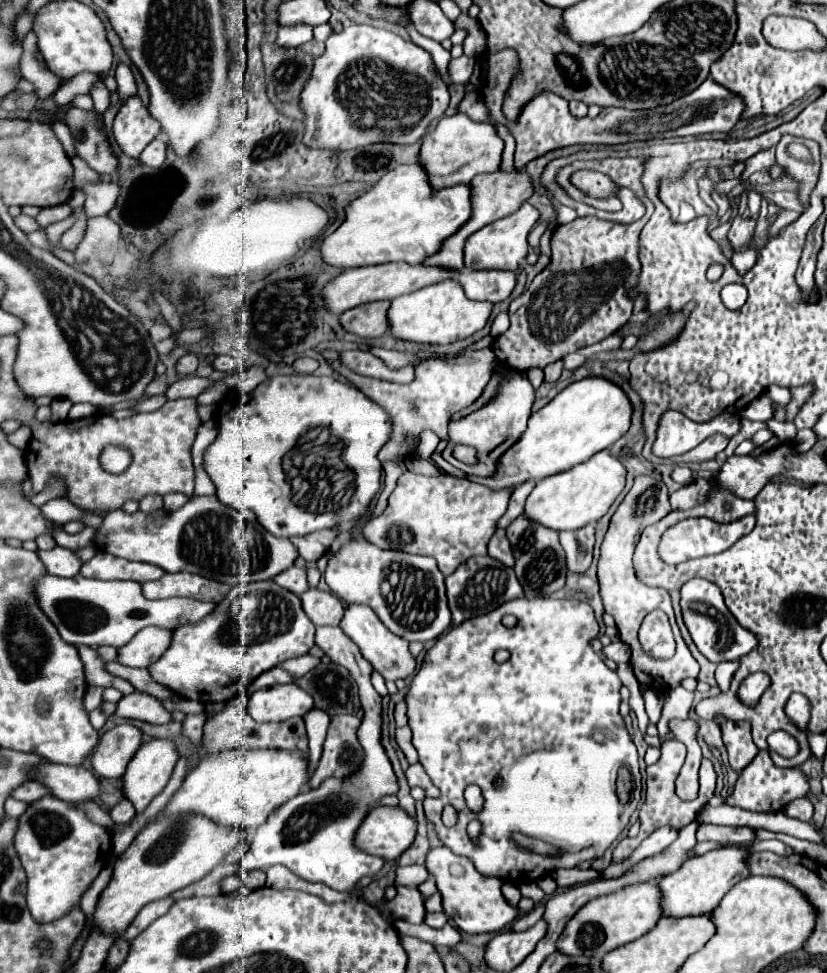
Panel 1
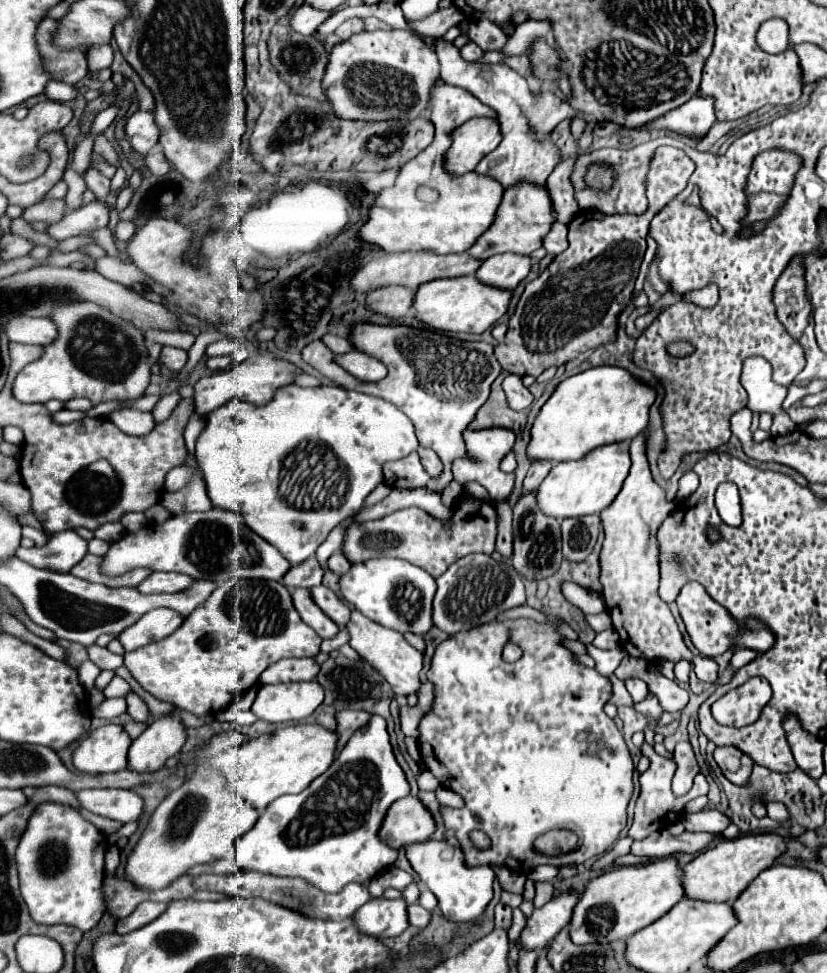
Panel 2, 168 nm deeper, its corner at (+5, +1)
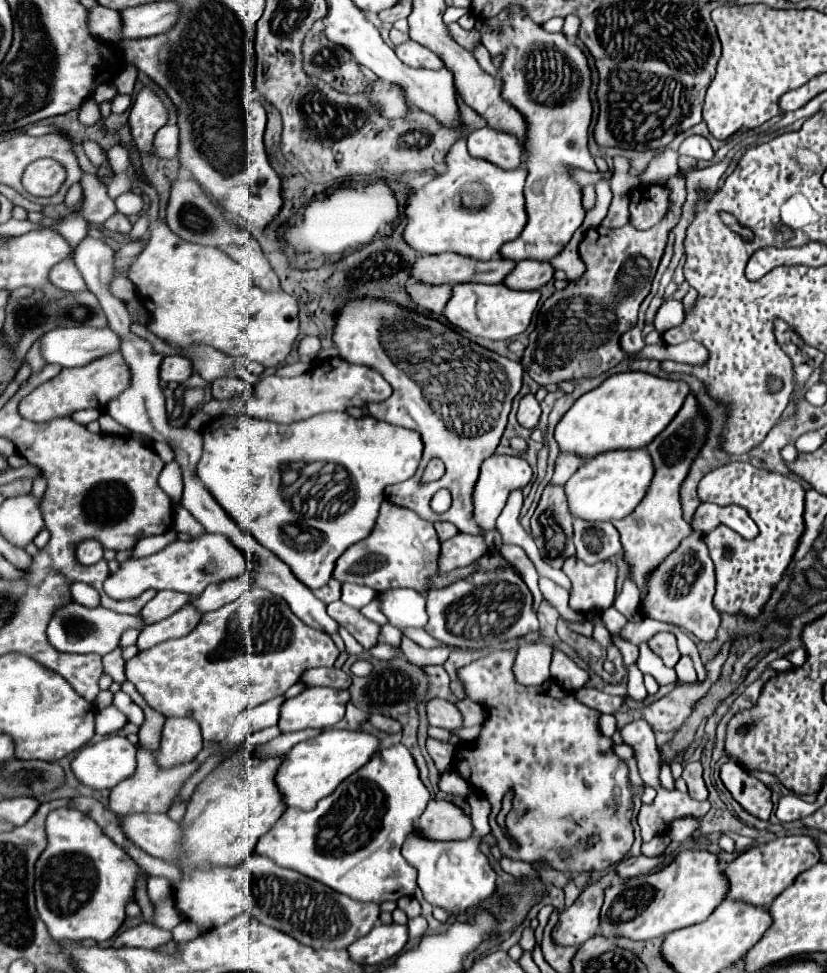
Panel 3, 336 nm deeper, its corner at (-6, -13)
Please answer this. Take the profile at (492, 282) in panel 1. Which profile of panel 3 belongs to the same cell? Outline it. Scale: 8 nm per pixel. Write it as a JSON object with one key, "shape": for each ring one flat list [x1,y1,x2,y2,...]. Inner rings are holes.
{"shape":[[518,261,514,271,504,279,504,283,512,289,520,289,520,291,532,291,532,289,540,289,544,287,552,277,554,277,554,267,546,261]]}

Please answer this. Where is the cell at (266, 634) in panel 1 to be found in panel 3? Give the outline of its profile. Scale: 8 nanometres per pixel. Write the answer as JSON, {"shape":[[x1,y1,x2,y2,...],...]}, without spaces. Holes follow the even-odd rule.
{"shape":[[258,587,248,589,236,601,202,615,202,621,184,637,164,641,136,657,126,661,126,679,136,685,144,701,162,713,164,717,190,717,200,729,204,741,224,741,226,727,240,711,248,707,258,707,274,697,284,695,304,671,314,667,332,667,338,657,338,649,330,635,306,627,288,607,288,603,278,603,270,591]]}

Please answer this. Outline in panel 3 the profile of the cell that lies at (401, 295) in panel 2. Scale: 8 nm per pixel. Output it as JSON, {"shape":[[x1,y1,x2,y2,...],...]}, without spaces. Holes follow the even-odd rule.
{"shape":[[408,281,406,285,410,297,422,311,430,311,432,315,440,315,450,301,452,285,424,285,418,281]]}

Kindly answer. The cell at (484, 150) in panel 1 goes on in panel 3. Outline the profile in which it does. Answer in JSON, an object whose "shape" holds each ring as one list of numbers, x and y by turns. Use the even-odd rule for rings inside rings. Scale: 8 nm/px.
{"shape":[[482,127,470,133,468,151,472,157,486,159,502,169,516,169,522,165,522,145,516,135,492,127]]}

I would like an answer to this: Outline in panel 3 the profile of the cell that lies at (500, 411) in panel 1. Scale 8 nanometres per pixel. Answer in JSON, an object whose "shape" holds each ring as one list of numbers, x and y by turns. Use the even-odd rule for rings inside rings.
{"shape":[[492,455,480,467,480,477,474,489,474,519,482,529,494,529,496,519,502,513,510,491,524,489,532,479,532,469,522,457,514,455]]}

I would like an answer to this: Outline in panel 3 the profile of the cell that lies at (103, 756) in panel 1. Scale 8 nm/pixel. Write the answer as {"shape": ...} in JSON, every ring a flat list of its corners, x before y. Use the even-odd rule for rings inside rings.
{"shape":[[108,735,78,751,72,771,92,789,112,789,136,771,136,747,124,735]]}

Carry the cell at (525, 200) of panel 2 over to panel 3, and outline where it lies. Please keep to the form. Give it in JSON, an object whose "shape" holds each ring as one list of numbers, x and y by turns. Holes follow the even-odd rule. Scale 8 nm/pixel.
{"shape":[[508,7,494,19,478,19,476,29,490,55,502,57,502,99,508,99,508,103,524,115,526,133,530,133,524,147,528,167,524,187,528,223,520,237,502,245,500,255,512,261,550,261,568,245,586,215,582,207,582,187,572,179,570,171,596,171,594,157,588,149,592,71,578,45,570,43,564,33,544,31,542,25,526,15,524,7]]}

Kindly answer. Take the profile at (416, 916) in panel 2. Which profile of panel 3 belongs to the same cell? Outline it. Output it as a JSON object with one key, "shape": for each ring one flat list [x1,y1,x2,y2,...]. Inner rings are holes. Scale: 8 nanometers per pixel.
{"shape":[[420,915,420,917,414,917,414,919,408,919,408,935,410,937,422,937,424,933,426,933,426,929,428,929,428,923,426,923,426,919]]}

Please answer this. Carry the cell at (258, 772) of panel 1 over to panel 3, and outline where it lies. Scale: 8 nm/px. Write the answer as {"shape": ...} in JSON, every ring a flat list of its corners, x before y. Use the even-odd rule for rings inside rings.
{"shape":[[326,729,318,737,298,743,290,753,286,753,286,761,276,773,276,783,284,795,284,803,304,811,314,809,316,803,330,795,346,777,364,767,374,757,378,747,378,737,362,729]]}

